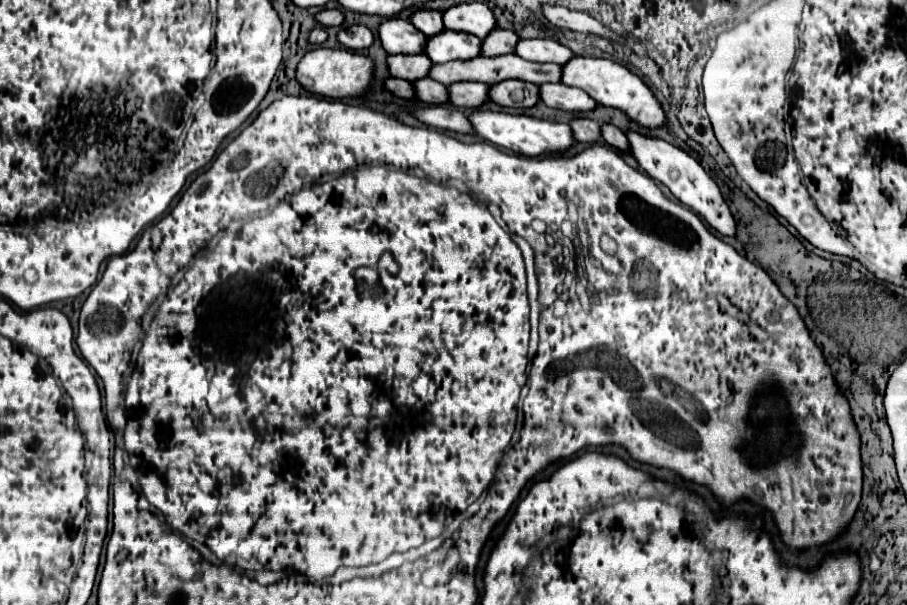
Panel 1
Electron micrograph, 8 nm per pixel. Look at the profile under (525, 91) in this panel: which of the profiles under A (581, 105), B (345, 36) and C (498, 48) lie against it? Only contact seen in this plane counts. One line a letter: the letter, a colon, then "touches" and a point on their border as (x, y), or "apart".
A: touches (539, 93)
B: apart
C: apart

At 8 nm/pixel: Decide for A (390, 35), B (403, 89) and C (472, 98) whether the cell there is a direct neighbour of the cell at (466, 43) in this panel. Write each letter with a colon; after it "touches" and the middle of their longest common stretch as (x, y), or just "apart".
A: touches (425, 46)
B: apart
C: apart

